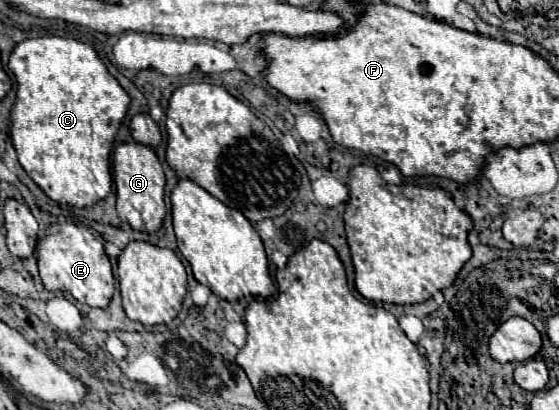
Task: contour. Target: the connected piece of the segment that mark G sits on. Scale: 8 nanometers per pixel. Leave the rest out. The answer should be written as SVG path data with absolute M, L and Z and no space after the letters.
M121 143L113 151L113 175L117 189L117 213L121 221L127 221L133 229L155 233L165 217L165 175L155 151L143 143Z

